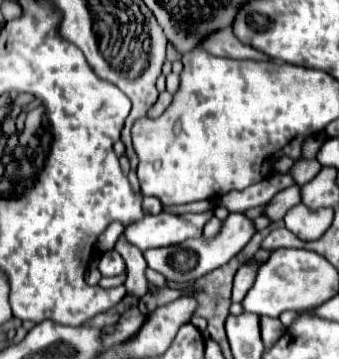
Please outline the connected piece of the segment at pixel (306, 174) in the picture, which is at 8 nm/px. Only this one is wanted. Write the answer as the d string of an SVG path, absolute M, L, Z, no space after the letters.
M301 160L301 162L295 162L295 164L289 168L289 174L291 174L291 178L293 178L299 186L303 186L303 184L307 184L313 176L317 176L319 170L321 170L321 168L319 168L317 160Z

